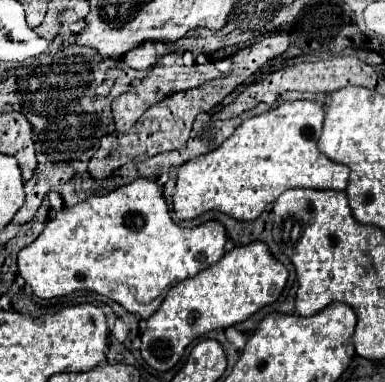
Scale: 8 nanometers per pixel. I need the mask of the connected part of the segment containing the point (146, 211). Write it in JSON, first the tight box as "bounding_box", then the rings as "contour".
{"bounding_box":[19,179,225,319],"contour":[[[135,179],[103,197],[89,197],[71,209],[61,209],[53,221],[47,221],[43,233],[25,249],[19,251],[19,275],[27,281],[33,293],[41,299],[69,295],[73,291],[95,291],[125,307],[129,313],[149,319],[163,303],[167,291],[199,271],[211,267],[225,255],[225,229],[219,221],[207,221],[193,229],[183,229],[173,223],[167,203],[151,179]]]}

